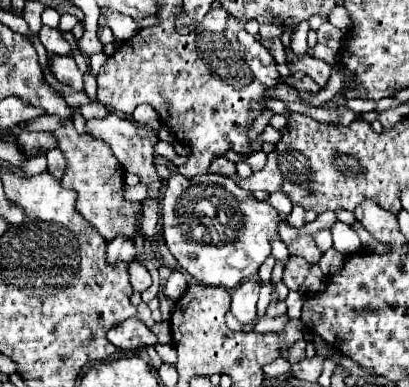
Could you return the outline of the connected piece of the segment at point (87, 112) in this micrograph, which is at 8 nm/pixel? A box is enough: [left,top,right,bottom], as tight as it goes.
[79,102,112,120]

